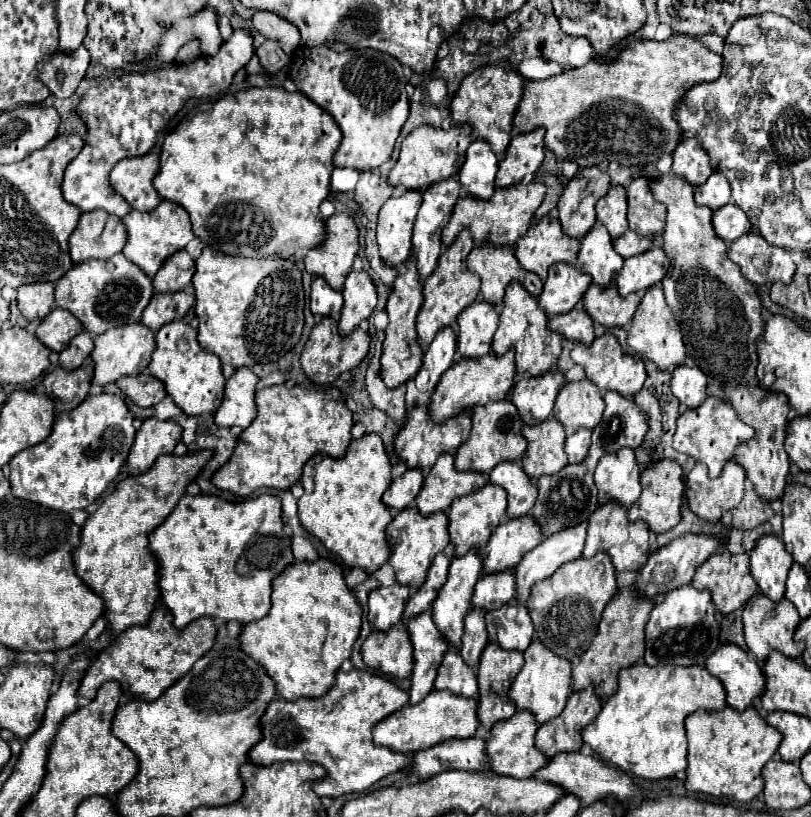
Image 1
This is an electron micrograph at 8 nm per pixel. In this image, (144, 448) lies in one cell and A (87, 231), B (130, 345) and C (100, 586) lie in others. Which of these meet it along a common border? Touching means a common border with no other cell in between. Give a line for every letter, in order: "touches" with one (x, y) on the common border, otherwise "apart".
A: apart
B: apart
C: touches (152, 464)

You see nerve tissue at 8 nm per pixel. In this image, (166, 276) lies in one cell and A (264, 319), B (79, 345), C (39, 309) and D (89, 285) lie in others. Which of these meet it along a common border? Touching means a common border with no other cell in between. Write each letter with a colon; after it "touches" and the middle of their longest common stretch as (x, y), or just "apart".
A: touches (194, 271)
B: apart
C: apart
D: touches (152, 284)

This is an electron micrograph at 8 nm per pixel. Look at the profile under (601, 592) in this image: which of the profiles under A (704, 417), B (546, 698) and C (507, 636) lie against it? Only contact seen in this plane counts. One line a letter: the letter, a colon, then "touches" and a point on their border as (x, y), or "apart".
A: apart
B: touches (550, 649)
C: touches (531, 619)

